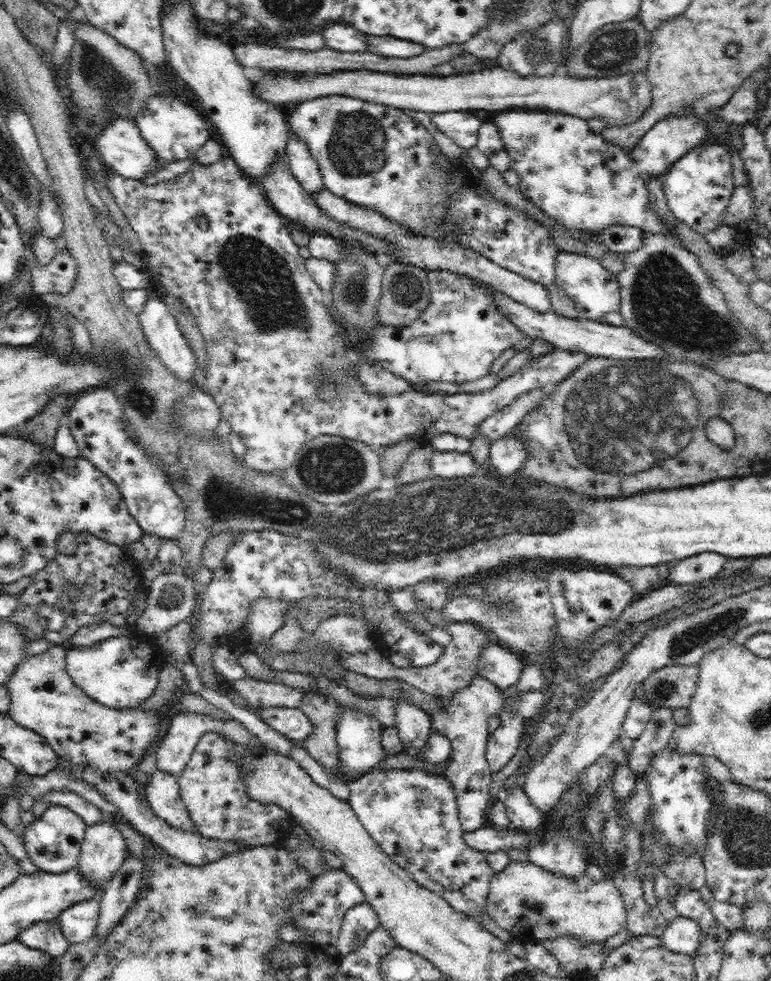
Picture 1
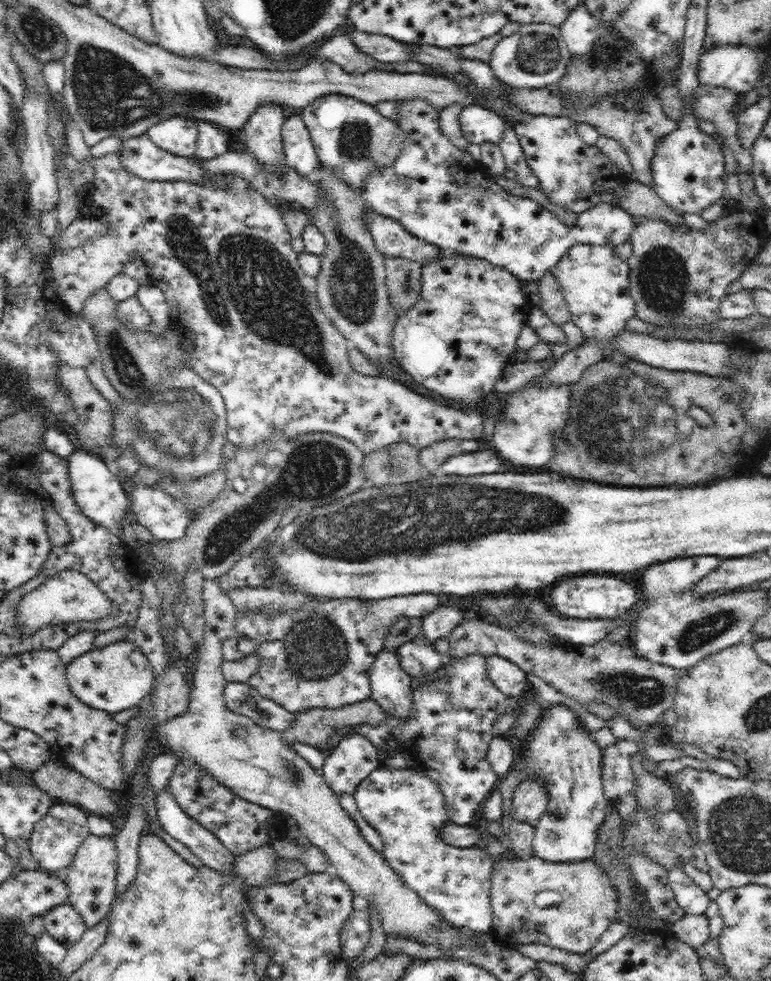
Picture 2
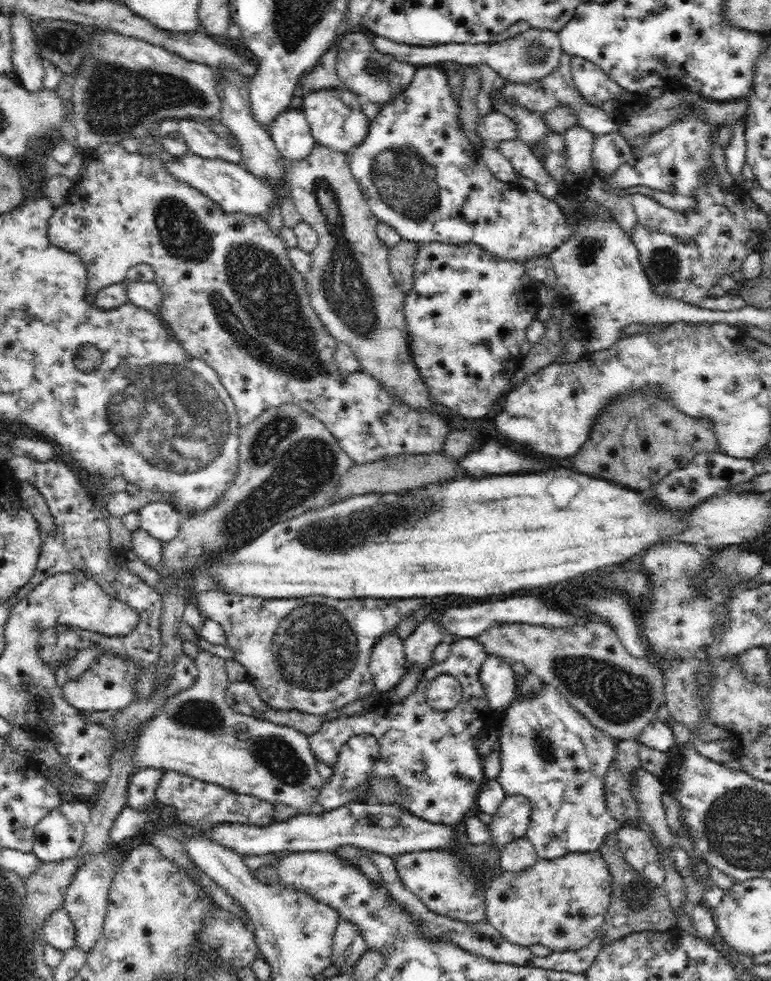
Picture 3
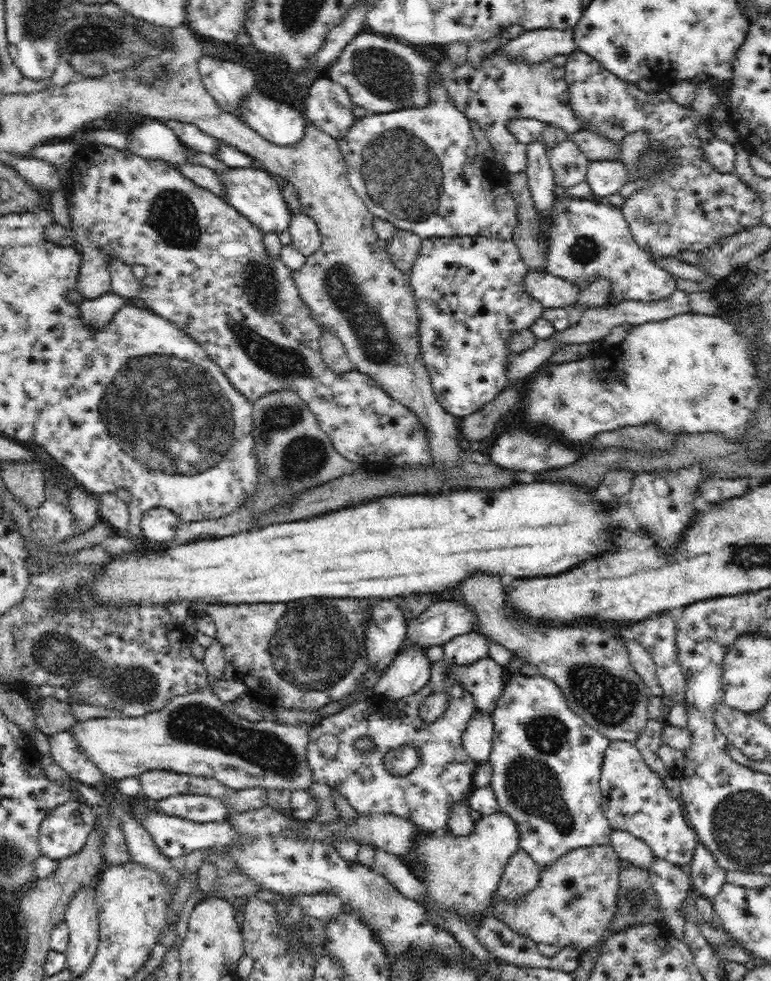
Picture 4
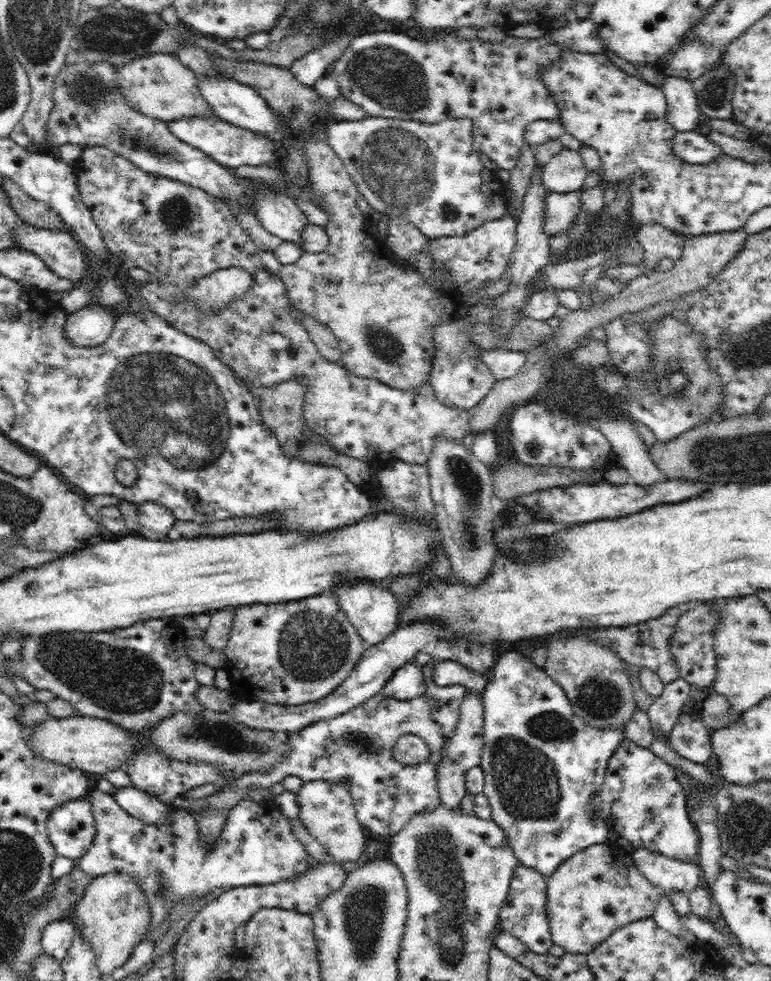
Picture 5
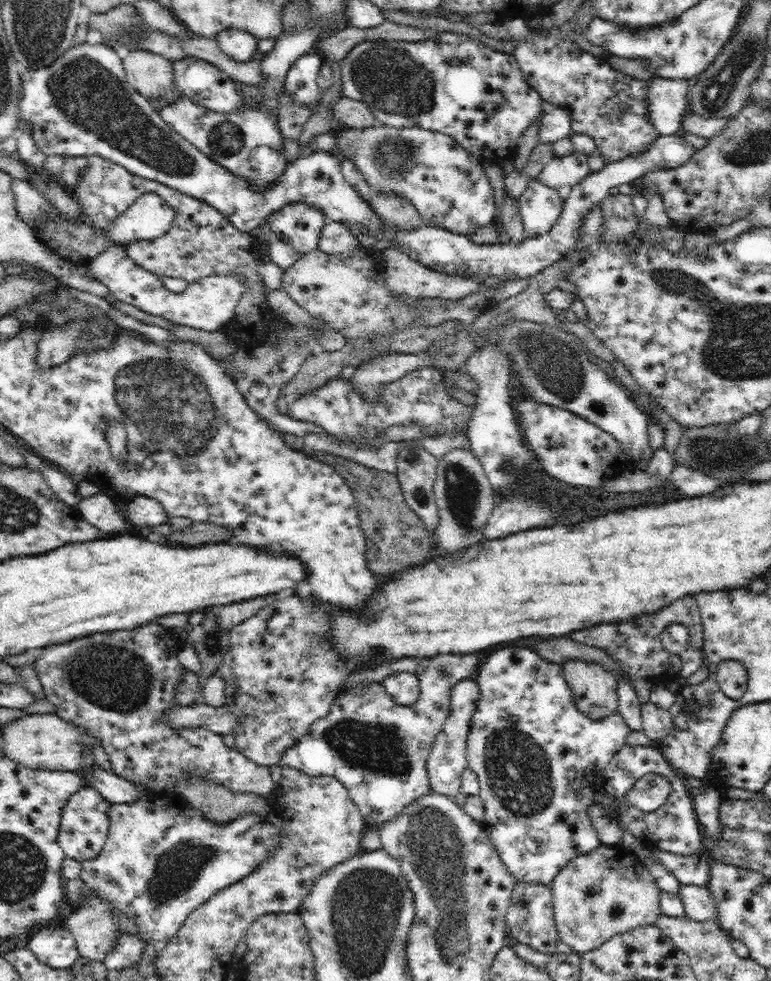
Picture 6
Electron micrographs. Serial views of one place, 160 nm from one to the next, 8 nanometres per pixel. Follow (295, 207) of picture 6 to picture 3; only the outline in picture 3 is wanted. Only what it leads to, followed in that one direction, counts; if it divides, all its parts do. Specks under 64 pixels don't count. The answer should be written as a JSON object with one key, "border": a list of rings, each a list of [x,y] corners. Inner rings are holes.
{"border":[[[190,153],[175,161],[164,162],[164,167],[174,177],[187,182],[213,202],[216,202],[226,214],[241,212],[266,219],[271,207],[275,204],[276,197],[272,192],[272,187],[254,174],[250,174],[240,163],[204,158],[196,153]]]}

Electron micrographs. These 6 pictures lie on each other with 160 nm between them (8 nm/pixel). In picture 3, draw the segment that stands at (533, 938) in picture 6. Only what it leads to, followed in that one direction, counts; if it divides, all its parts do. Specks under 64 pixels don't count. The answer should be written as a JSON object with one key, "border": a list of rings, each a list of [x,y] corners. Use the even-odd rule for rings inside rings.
{"border":[[[520,836],[504,846],[500,855],[501,872],[524,872],[537,860],[537,852],[528,837]]]}

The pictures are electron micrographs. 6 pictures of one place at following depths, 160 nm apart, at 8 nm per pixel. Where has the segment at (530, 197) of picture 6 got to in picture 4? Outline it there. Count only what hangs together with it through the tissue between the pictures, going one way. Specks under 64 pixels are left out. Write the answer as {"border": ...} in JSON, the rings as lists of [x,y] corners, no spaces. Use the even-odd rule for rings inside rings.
{"border":[[[566,195],[556,200],[549,223],[546,271],[569,280],[578,290],[595,280],[608,279],[611,282],[608,298],[642,302],[666,298],[676,290],[673,276],[657,266],[653,256],[634,241],[620,209]]]}

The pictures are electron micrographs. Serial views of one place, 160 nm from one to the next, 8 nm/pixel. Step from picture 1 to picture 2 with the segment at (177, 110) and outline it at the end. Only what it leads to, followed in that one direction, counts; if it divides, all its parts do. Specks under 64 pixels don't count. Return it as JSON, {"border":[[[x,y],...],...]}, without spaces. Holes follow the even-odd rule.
{"border":[[[170,116],[148,128],[146,135],[165,151],[176,156],[196,158],[197,122],[194,118]]]}

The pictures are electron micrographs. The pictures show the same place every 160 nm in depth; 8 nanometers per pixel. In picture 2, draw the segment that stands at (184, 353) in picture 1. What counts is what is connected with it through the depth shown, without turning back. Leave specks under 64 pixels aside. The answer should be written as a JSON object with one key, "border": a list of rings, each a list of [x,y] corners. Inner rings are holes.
{"border":[[[148,282],[139,286],[136,295],[141,305],[150,313],[149,334],[159,340],[163,339],[165,332],[170,329],[168,323],[172,315],[165,293],[159,286]]]}

